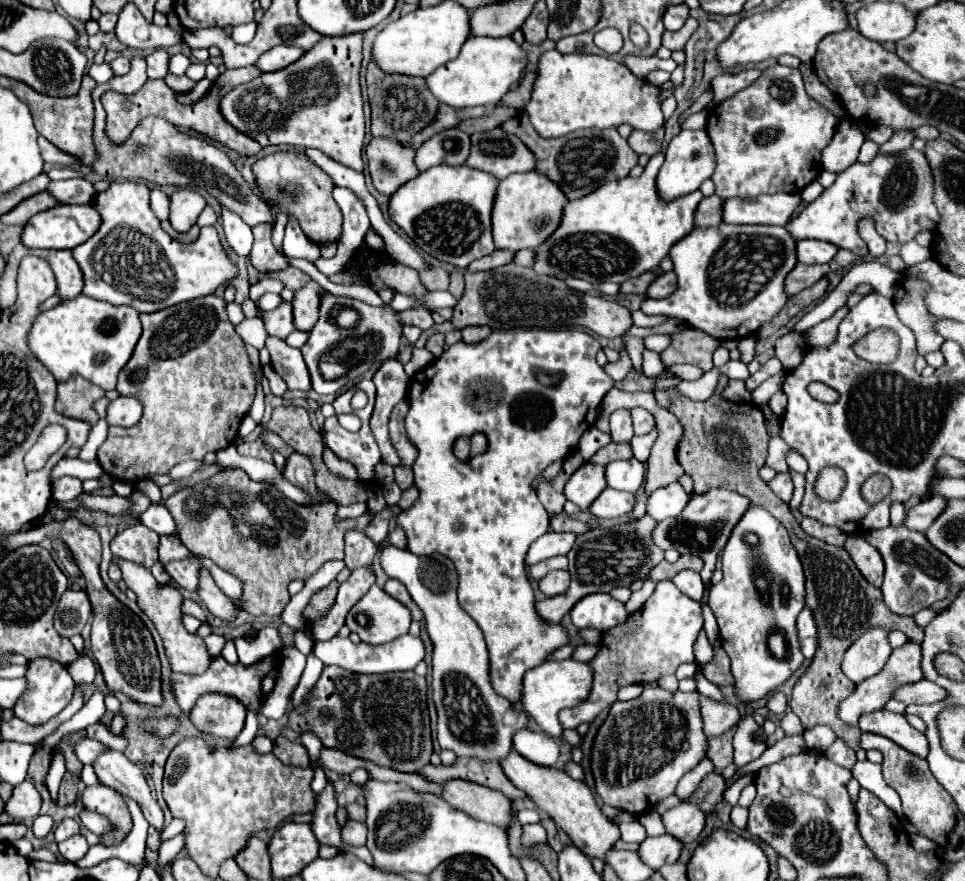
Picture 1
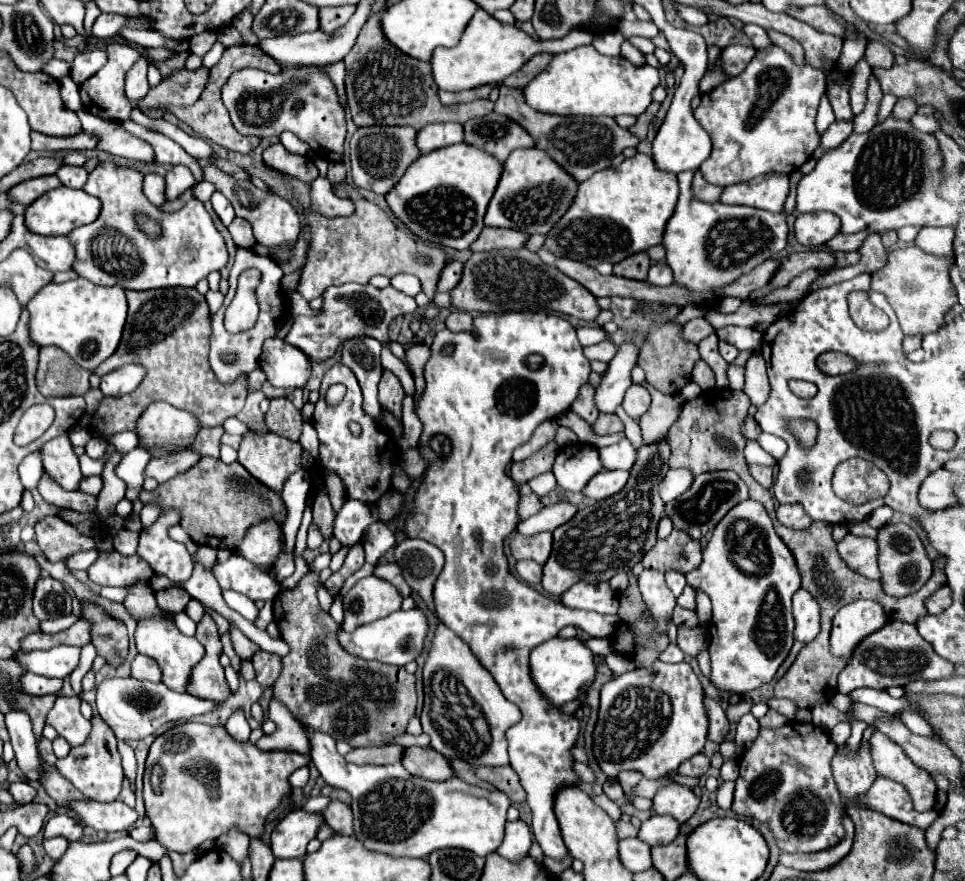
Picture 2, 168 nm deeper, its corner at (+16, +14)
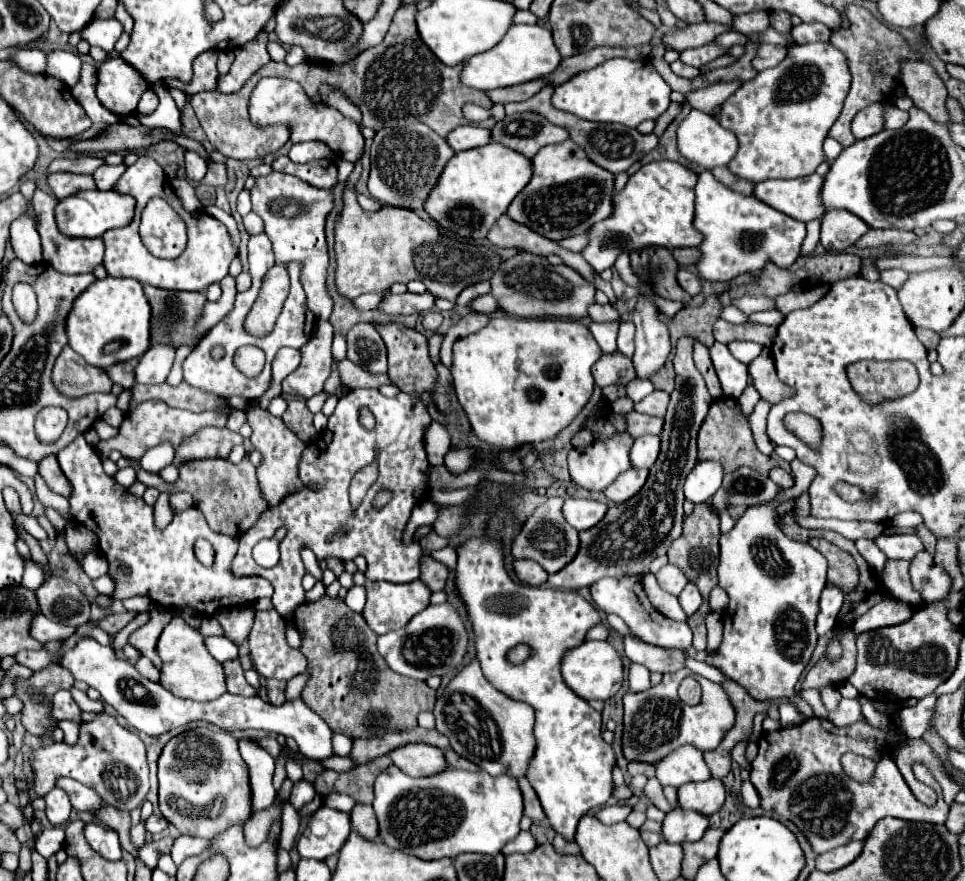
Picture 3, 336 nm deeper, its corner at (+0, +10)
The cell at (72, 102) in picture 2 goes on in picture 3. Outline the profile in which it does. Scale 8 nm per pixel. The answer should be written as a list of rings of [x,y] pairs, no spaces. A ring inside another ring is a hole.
[[[54,49],[46,55],[46,75],[64,81],[70,87],[78,81],[80,67],[82,67],[82,59],[80,59],[80,55],[72,53],[72,51]]]

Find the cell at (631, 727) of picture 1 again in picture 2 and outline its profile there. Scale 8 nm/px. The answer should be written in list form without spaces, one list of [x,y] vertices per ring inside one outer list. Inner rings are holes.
[[[656,661],[652,667],[634,669],[630,673],[610,679],[600,691],[600,711],[592,733],[594,759],[606,777],[614,779],[624,771],[640,771],[646,779],[664,777],[674,773],[678,765],[692,755],[700,753],[708,733],[708,721],[702,705],[702,685],[688,663],[666,665]]]

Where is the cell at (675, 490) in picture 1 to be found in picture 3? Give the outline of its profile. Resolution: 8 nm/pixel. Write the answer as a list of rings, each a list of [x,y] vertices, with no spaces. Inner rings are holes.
[[[714,459],[698,461],[684,485],[686,499],[692,503],[704,503],[712,499],[712,495],[722,485],[722,477],[724,477],[724,469],[720,461],[714,461]]]

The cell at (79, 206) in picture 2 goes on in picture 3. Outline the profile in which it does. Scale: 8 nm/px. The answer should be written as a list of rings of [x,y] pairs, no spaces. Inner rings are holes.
[[[80,191],[72,197],[66,197],[56,207],[56,221],[60,231],[68,237],[100,237],[104,231],[124,227],[134,217],[134,197],[116,193],[116,191]]]

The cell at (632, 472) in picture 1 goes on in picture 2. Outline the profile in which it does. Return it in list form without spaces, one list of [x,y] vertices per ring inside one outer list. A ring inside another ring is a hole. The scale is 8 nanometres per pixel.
[[[628,439],[616,443],[616,445],[610,445],[610,447],[602,447],[598,449],[600,453],[600,463],[604,469],[630,469],[636,461],[636,451],[634,447],[630,445]]]

